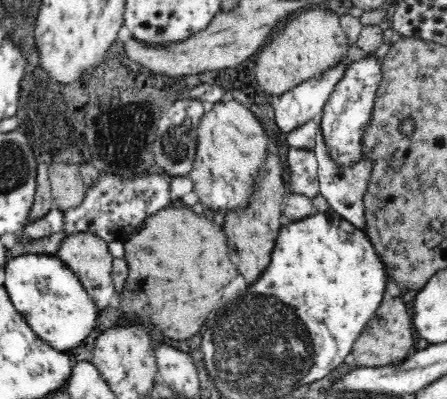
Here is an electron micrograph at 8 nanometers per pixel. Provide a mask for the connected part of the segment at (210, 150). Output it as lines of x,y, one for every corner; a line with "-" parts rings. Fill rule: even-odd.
234,99
207,105
197,123
196,139
192,171
185,177
193,182
198,201
210,209
224,209
224,213
240,211
252,195
256,171
260,171
258,167
272,144
257,110
249,110

